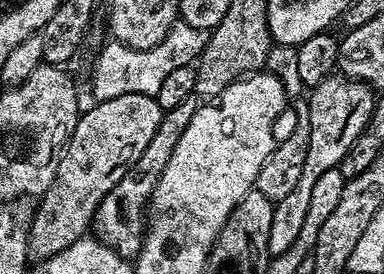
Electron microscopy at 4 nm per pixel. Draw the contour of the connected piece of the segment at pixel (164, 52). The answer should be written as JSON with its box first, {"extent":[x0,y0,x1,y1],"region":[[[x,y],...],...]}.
{"extent":[92,21,209,101],"region":[[[176,21],[166,36],[148,49],[130,49],[115,40],[109,41],[100,52],[92,74],[92,94],[95,101],[113,99],[114,96],[144,94],[155,97],[162,80],[177,68],[193,65],[208,43],[209,31],[193,28]]]}

